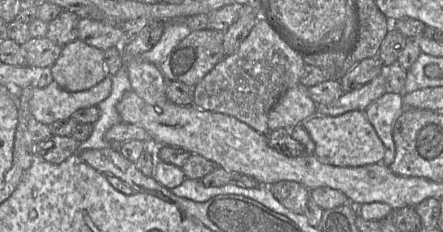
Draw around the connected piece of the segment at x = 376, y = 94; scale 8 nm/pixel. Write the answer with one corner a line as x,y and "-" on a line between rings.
384,73
353,91
344,93
339,99
326,106
318,106
316,115
339,116
348,111
364,111
372,102
387,92

